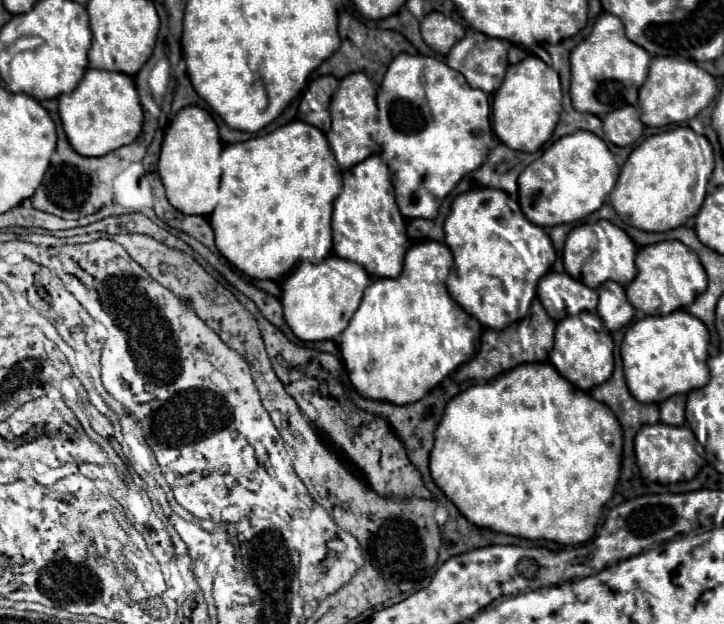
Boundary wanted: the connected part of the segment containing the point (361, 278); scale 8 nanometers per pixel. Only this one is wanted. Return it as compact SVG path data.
M327 257L321 263L301 261L297 269L283 283L283 313L285 321L301 341L337 341L343 329L349 325L359 301L363 297L365 287L371 283L371 277L361 265L353 261L343 261L341 257Z

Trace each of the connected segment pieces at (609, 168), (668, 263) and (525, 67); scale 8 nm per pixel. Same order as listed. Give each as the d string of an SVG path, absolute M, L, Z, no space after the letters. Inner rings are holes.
M577 131L557 139L537 161L519 175L519 205L525 217L539 227L573 223L597 211L619 177L619 165L601 137Z
M661 241L647 245L637 253L635 259L637 277L625 287L629 303L645 315L667 315L675 309L685 309L707 289L707 273L695 257L695 251L687 249L681 241Z
M537 55L525 57L517 65L509 65L501 89L493 97L493 131L511 149L537 151L555 131L561 113L559 75Z

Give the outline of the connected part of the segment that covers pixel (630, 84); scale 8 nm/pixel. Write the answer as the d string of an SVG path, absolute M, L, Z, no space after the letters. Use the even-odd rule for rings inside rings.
M601 13L593 31L571 51L571 101L577 111L607 115L623 105L637 105L637 91L647 77L651 55L625 37L623 23L611 13Z

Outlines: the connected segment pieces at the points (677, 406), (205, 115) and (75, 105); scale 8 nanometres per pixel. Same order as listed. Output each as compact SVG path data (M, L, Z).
M685 395L669 397L667 401L659 403L661 421L667 425L683 425L685 423Z
M191 105L183 107L171 125L165 131L165 139L161 145L159 157L159 175L167 191L169 203L185 213L185 215L211 215L219 203L219 155L221 155L221 139L219 129L209 111Z
M87 69L71 95L59 97L59 115L71 147L83 157L103 157L137 139L143 125L139 93L129 75L117 71Z

